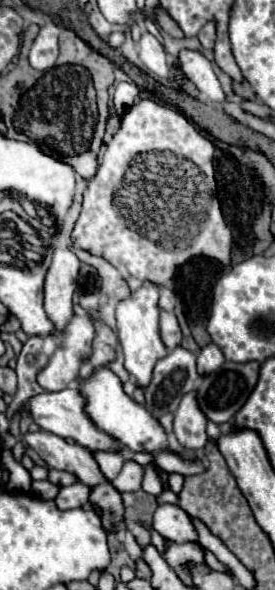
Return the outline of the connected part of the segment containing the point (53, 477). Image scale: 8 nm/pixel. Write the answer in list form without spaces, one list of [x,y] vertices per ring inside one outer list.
[[[51,469],[51,471],[49,471],[49,481],[55,483],[55,485],[59,485],[59,487],[63,487],[63,485],[73,485],[73,483],[77,483],[79,479],[77,479],[75,475],[71,475],[69,471]]]

